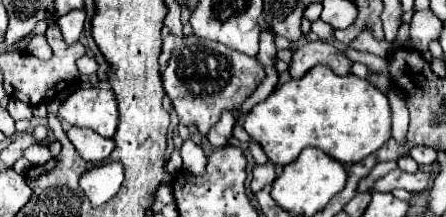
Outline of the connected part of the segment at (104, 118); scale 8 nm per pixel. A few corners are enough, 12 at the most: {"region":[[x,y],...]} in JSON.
{"region":[[79,88],[61,106],[71,126],[113,138],[113,90]]}

